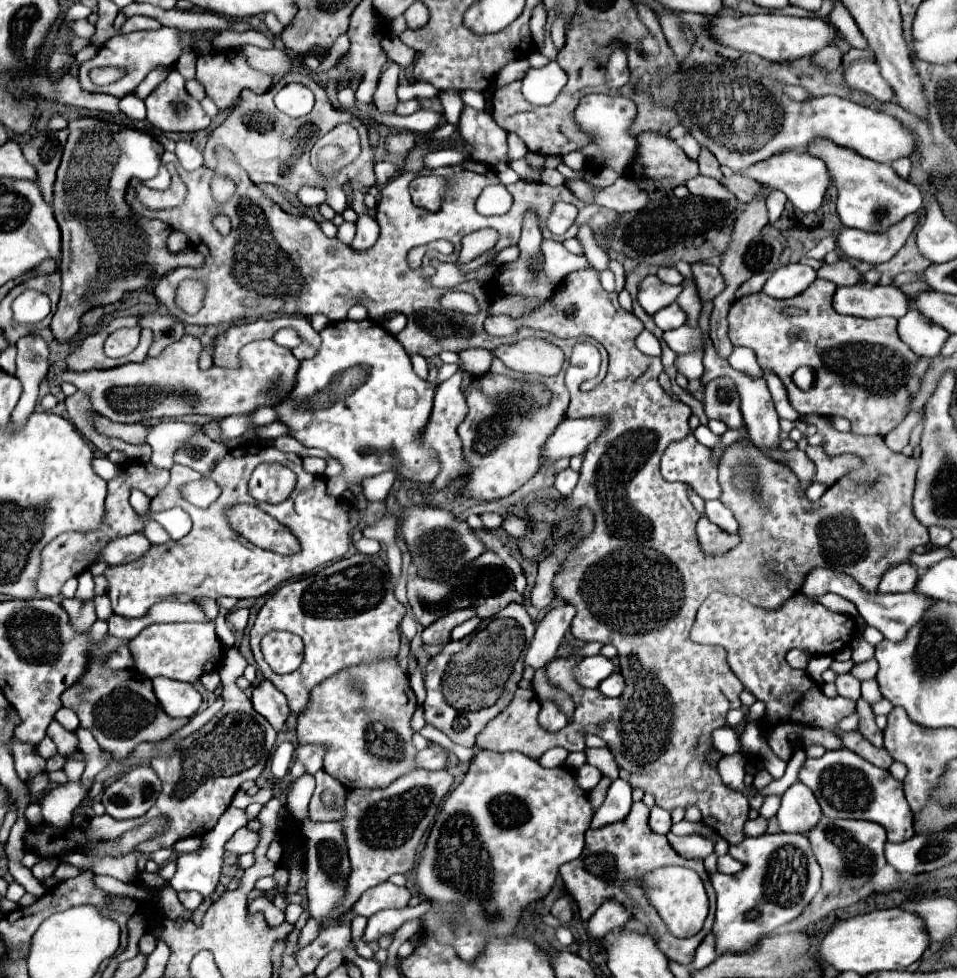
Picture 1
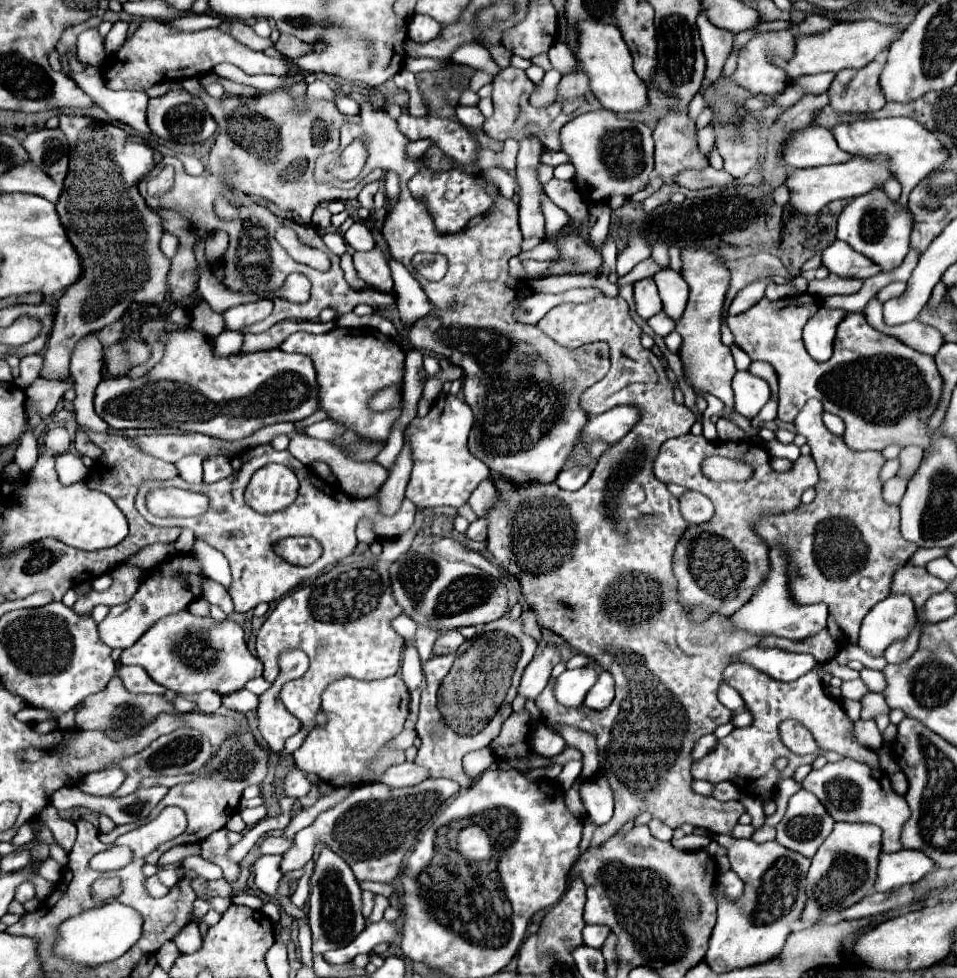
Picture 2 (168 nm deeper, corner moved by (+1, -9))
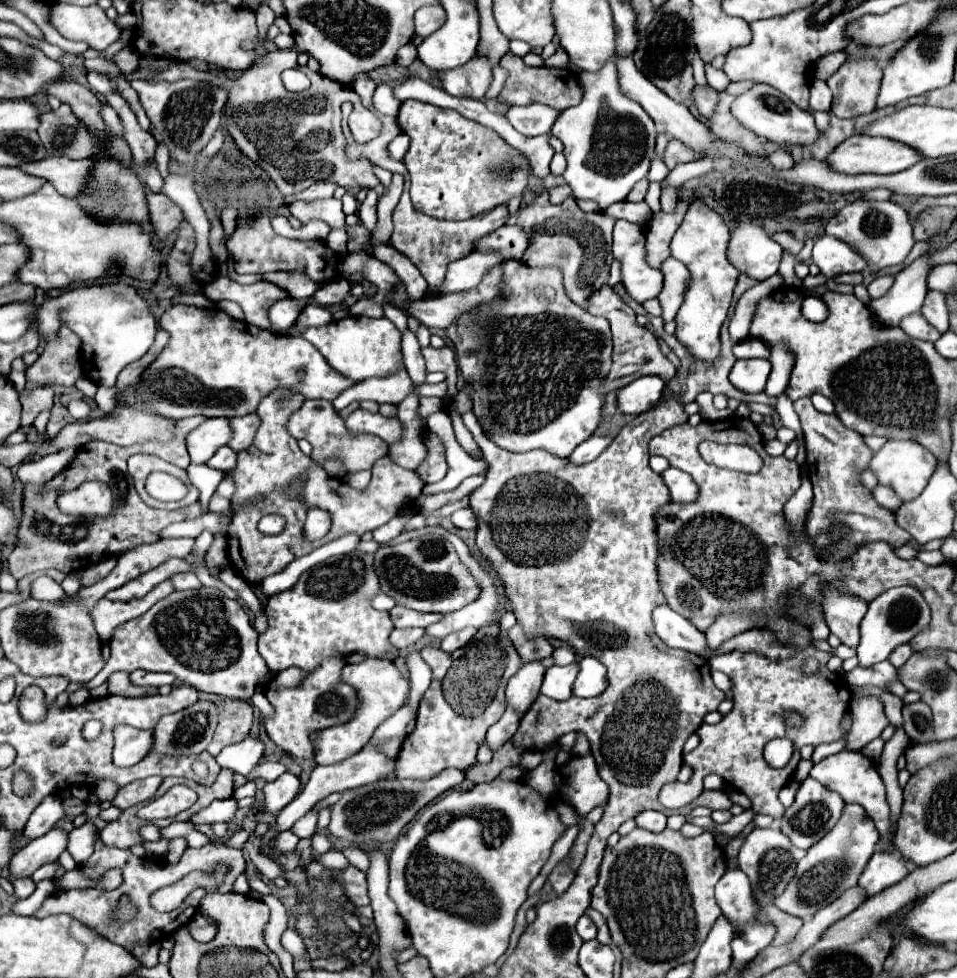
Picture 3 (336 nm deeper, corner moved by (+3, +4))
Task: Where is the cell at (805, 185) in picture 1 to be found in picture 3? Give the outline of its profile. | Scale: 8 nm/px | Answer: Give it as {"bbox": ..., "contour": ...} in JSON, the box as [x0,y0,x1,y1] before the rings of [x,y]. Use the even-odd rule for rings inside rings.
{"bbox":[828,135,920,175],"contour":[[[852,135],[844,143],[840,143],[828,157],[828,167],[836,173],[846,173],[846,175],[860,175],[860,173],[898,173],[898,171],[864,171],[864,169],[908,169],[914,165],[920,157],[914,149],[908,149],[904,143],[896,143],[892,139],[884,137],[864,137],[864,135]]]}

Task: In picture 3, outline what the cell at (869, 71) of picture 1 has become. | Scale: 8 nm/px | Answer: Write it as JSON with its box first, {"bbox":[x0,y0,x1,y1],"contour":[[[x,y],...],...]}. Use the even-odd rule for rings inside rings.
{"bbox":[828,57,882,117],"contour":[[[872,57],[846,61],[832,77],[828,87],[834,95],[832,113],[836,117],[856,117],[876,109],[876,97],[882,81],[882,69]]]}

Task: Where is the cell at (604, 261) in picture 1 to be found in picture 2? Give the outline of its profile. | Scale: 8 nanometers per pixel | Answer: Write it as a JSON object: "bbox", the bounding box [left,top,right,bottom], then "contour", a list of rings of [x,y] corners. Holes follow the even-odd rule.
{"bbox":[544,178,588,222],"contour":[[[552,178],[552,180],[544,186],[544,192],[550,196],[550,200],[552,200],[556,206],[560,206],[562,210],[566,210],[568,216],[572,216],[576,222],[582,222],[584,218],[588,218],[588,204],[586,204],[584,198],[578,194],[578,190],[574,188],[572,182]]]}

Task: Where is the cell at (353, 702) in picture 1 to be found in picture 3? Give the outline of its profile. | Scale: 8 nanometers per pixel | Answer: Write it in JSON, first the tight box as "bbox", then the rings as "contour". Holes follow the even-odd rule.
{"bbox":[310,657,410,765],"contour":[[[368,657],[360,663],[346,663],[342,667],[340,681],[344,681],[346,685],[356,689],[356,697],[358,697],[356,715],[348,723],[310,733],[310,741],[314,745],[314,761],[318,765],[334,765],[338,761],[344,761],[344,759],[356,755],[372,739],[376,727],[406,703],[408,691],[410,691],[408,679],[404,679],[404,675],[398,671],[398,667],[386,659]]]}

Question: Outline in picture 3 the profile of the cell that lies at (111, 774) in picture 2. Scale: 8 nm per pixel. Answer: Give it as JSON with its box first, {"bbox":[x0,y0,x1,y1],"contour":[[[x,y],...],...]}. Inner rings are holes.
{"bbox":[114,725,152,767],"contour":[[[120,725],[114,729],[114,741],[114,765],[132,767],[148,755],[148,745],[152,745],[152,731]]]}

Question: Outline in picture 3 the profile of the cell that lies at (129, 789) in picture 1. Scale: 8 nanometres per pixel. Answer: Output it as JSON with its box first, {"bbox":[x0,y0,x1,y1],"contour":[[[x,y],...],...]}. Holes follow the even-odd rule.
{"bbox":[112,777,162,809],"contour":[[[146,777],[146,779],[134,781],[116,793],[116,797],[112,799],[112,805],[118,809],[128,809],[142,801],[150,801],[160,783],[162,783],[162,777]]]}

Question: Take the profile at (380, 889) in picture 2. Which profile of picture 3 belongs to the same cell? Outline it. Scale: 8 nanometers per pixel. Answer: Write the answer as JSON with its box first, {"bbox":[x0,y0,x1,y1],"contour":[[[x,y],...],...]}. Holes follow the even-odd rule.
{"bbox":[318,850,349,869],"contour":[[[330,850],[318,857],[318,861],[325,867],[343,869],[349,865],[349,861],[341,851]]]}

